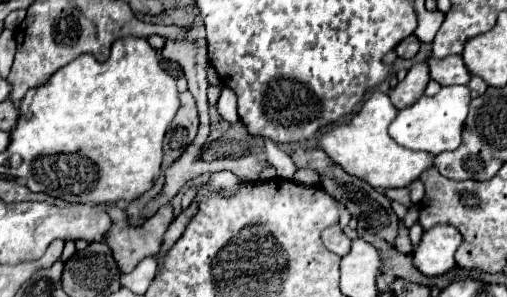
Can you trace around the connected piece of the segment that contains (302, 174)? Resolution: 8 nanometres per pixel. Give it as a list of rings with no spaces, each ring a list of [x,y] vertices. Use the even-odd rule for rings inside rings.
[[[298,169],[296,175],[294,175],[294,181],[302,183],[302,185],[316,185],[318,183],[318,175],[312,169]]]

